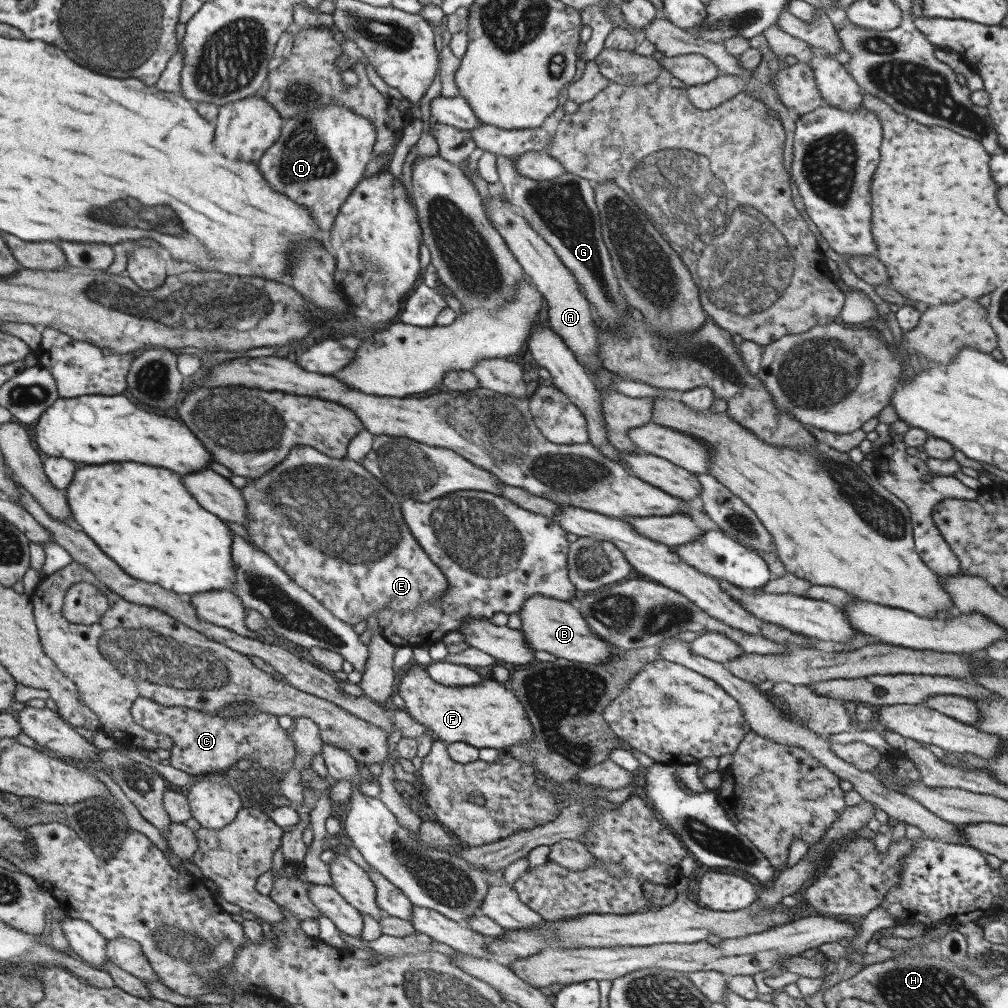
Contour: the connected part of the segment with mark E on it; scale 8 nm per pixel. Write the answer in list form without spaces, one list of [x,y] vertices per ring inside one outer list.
[[[297,444],[292,450],[288,451],[286,458],[279,462],[269,472],[262,474],[260,478],[246,478],[247,484],[239,489],[245,502],[246,522],[244,528],[247,531],[256,548],[263,551],[269,558],[280,566],[289,578],[293,579],[300,588],[303,588],[308,594],[311,594],[321,603],[325,609],[331,611],[337,619],[353,626],[359,621],[366,621],[367,616],[374,614],[377,618],[377,611],[383,607],[383,610],[391,611],[413,611],[415,607],[421,603],[438,602],[438,598],[442,596],[442,592],[446,590],[445,576],[441,574],[441,570],[429,560],[429,556],[421,550],[421,546],[415,542],[415,538],[411,536],[407,526],[402,520],[400,514],[400,504],[397,498],[389,491],[389,487],[385,482],[376,480],[369,472],[366,472],[359,464],[343,459],[328,458],[320,454],[311,446]]]

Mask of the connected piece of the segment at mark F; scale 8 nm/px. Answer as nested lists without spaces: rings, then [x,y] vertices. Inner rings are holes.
[[[413,666],[400,679],[398,694],[406,713],[445,744],[465,742],[475,748],[499,750],[515,744],[521,746],[533,738],[517,697],[505,683],[494,679],[469,686],[441,686],[425,670]]]

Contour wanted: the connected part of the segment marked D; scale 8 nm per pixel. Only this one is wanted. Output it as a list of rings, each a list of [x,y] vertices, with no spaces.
[[[337,103],[312,108],[304,114],[284,120],[277,140],[261,154],[259,170],[263,178],[269,182],[269,186],[281,190],[287,198],[293,198],[295,202],[307,206],[321,230],[329,230],[341,203],[345,202],[353,187],[363,178],[363,170],[372,158],[374,142],[375,127],[364,116],[354,114]]]

